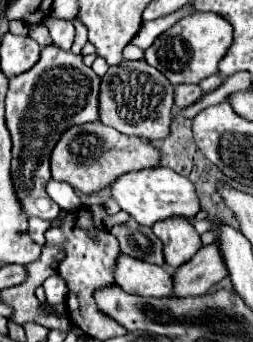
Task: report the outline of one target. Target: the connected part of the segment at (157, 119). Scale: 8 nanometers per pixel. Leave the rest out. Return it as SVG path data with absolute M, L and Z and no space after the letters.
M123 60L117 66L109 66L101 78L99 92L99 120L127 136L139 136L143 140L161 140L169 134L173 110L173 86L171 82L145 60Z

